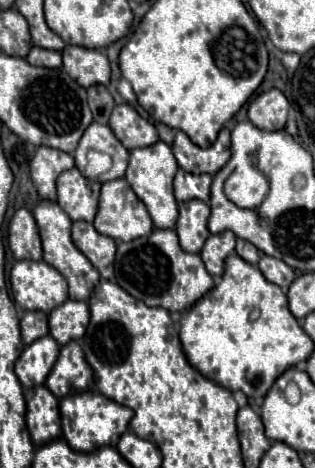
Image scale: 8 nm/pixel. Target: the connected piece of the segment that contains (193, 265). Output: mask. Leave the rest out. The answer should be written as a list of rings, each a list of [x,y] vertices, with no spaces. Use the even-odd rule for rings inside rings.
[[[156,228],[146,238],[132,242],[120,242],[116,252],[116,282],[128,290],[136,300],[148,306],[160,306],[166,310],[184,312],[194,306],[206,292],[214,288],[214,278],[206,272],[204,262],[198,254],[188,254],[180,248],[174,230]]]

